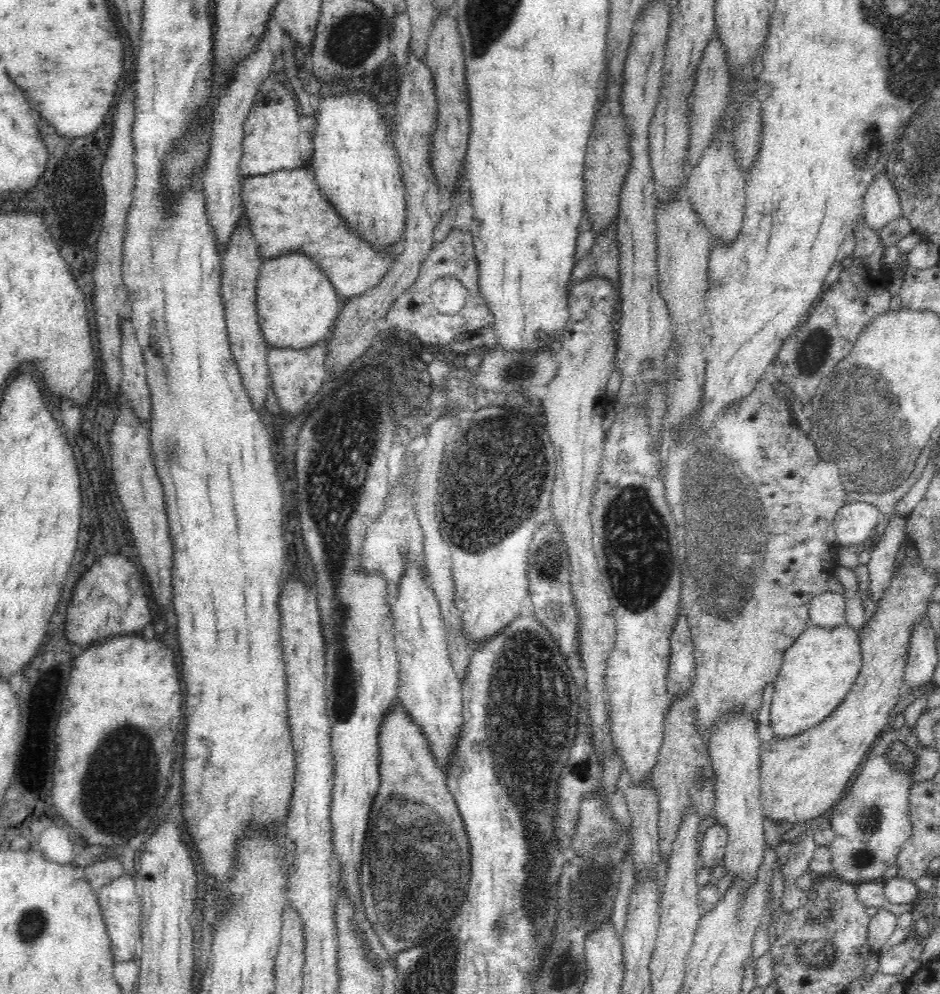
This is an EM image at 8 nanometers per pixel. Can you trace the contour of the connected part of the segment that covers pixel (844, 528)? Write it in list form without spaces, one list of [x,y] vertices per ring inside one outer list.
[[[868,502],[845,503],[834,518],[836,542],[842,551],[845,546],[865,542],[882,519],[876,506]]]

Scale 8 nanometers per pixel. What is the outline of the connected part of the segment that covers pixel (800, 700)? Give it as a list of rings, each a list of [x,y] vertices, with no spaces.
[[[848,623],[835,627],[809,624],[784,652],[779,673],[774,679],[770,706],[773,736],[788,738],[820,724],[846,698],[860,672],[862,651],[858,632]]]

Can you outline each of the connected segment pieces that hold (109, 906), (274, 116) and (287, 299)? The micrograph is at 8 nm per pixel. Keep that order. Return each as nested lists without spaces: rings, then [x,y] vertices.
[[[129,875],[116,878],[96,891],[98,905],[102,911],[103,924],[109,935],[114,962],[136,960],[134,956],[136,942],[140,934],[140,920],[142,919],[142,902],[136,894],[135,880]]]
[[[271,79],[264,80],[255,94],[247,120],[243,124],[242,156],[239,162],[239,173],[242,177],[264,175],[276,170],[293,170],[304,167],[304,160],[306,159],[302,158],[300,147],[298,147],[298,134],[300,134],[299,118],[294,97],[288,91],[288,85]]]
[[[288,252],[284,256],[272,258],[270,262],[268,259],[265,260],[266,262],[262,262],[259,266],[256,281],[256,306],[259,325],[267,344],[274,348],[302,350],[329,337],[339,316],[338,296],[330,279],[324,276],[324,271],[319,264],[314,264],[311,258],[304,258],[304,254],[296,254],[296,252]]]

